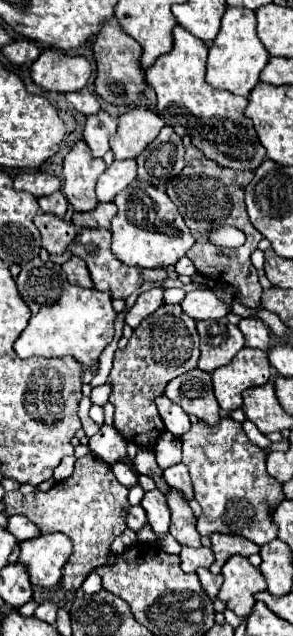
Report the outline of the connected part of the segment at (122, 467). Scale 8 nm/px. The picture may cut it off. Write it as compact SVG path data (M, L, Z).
M116 462L114 466L112 466L112 472L116 474L116 478L118 478L118 482L120 484L124 484L124 486L134 486L134 484L138 484L138 480L136 480L136 474L130 470L130 466L126 466L124 462Z

